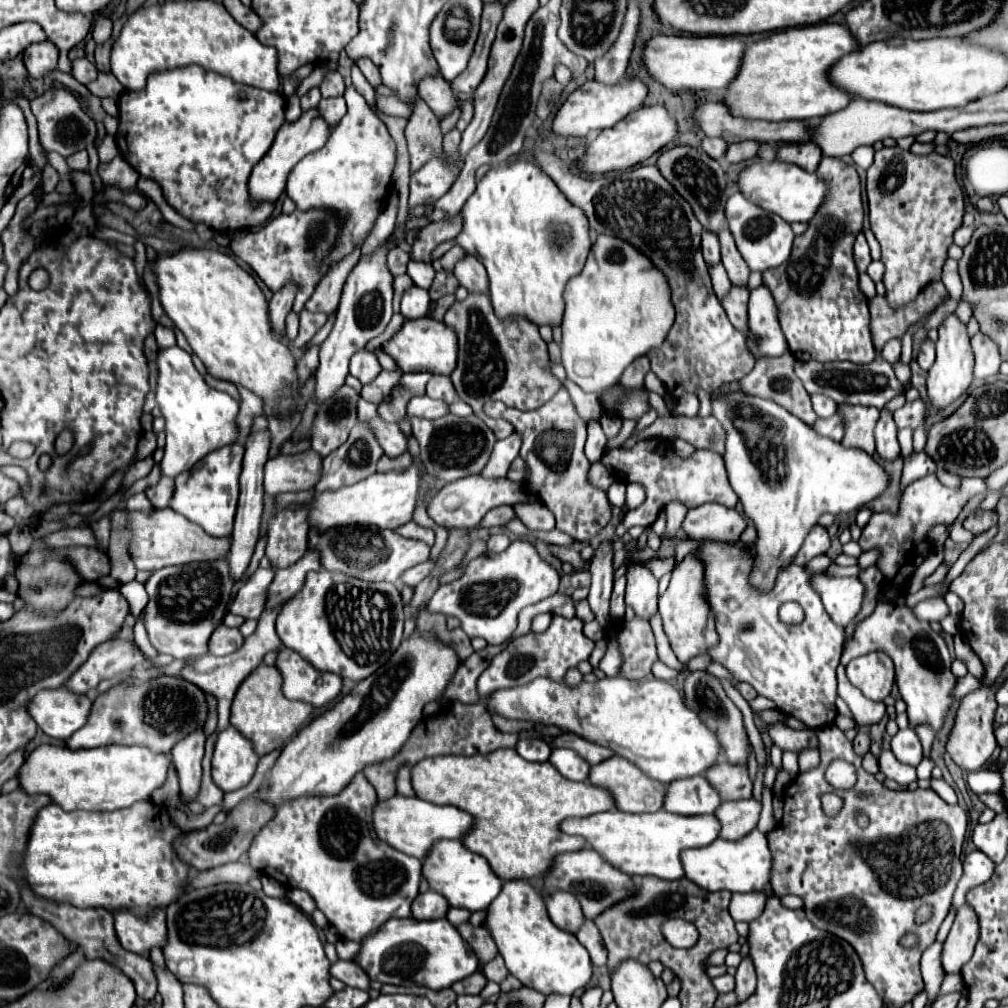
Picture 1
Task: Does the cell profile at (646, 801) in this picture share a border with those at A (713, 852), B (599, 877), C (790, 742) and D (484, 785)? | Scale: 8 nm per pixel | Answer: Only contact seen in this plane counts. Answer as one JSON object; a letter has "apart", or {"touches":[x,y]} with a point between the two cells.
{"A":"apart","B":"apart","C":"apart","D":{"touches":[605,789]}}

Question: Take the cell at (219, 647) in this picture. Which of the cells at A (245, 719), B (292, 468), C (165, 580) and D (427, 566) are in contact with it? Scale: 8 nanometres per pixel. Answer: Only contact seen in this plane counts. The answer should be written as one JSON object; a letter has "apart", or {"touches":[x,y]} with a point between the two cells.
{"A":"apart","B":"apart","C":{"touches":[210,637]},"D":"apart"}

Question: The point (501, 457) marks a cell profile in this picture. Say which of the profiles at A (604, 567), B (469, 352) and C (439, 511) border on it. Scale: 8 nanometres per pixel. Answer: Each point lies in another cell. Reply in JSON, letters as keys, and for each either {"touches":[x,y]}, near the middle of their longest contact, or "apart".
{"A":"apart","B":{"touches":[506,437]},"C":{"touches":[492,478]}}

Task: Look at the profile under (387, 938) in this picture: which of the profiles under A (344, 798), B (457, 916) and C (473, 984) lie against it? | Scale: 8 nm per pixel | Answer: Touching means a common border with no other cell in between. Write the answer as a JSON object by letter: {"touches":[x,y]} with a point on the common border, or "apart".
{"A":{"touches":[384,923]},"B":{"touches":[450,922]},"C":{"touches":[470,975]}}

